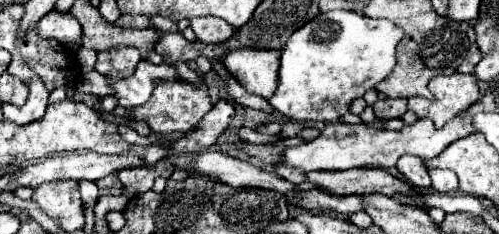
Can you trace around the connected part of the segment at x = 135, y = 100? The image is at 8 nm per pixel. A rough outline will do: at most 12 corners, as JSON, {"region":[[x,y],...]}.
{"region":[[140,61],[132,77],[110,81],[120,107],[144,105],[154,79],[180,79],[168,63]]}

